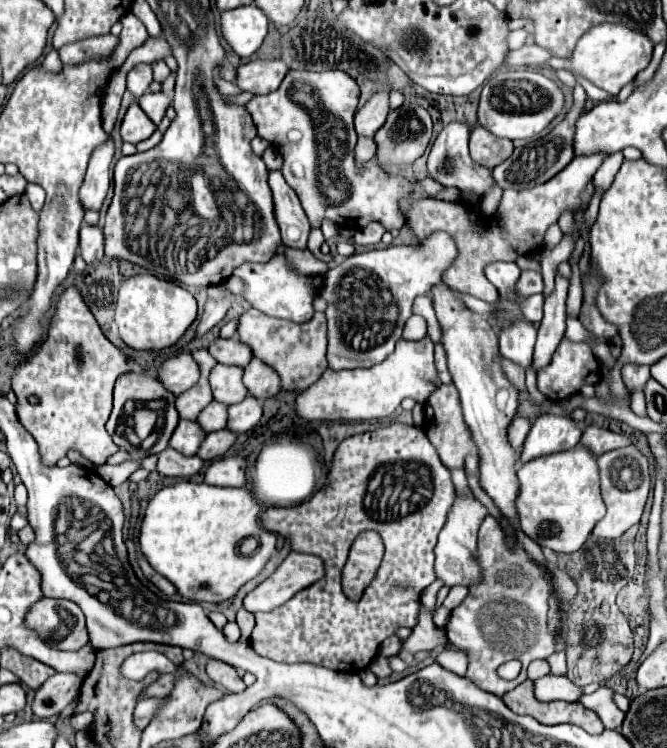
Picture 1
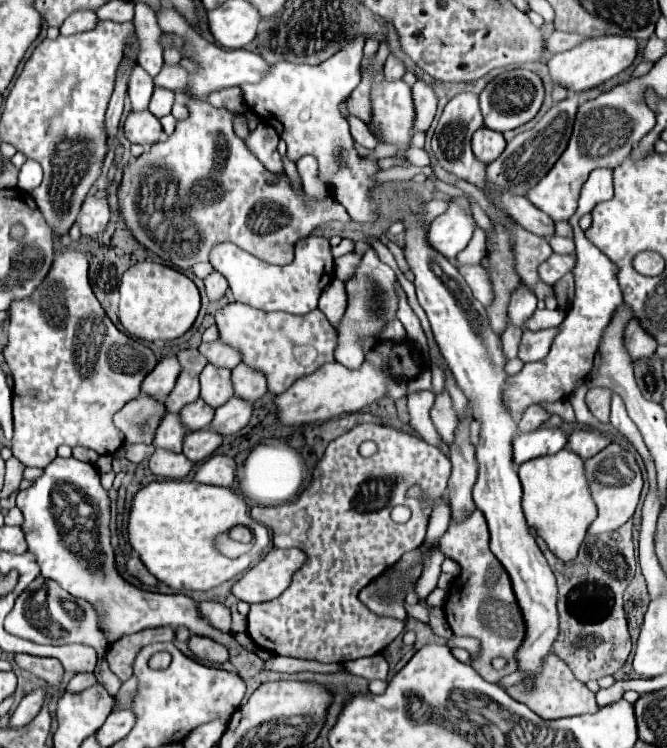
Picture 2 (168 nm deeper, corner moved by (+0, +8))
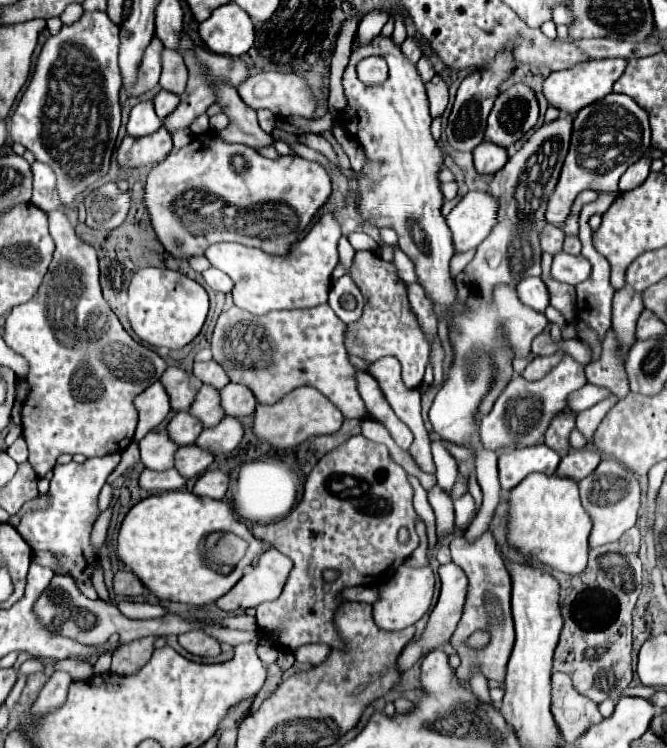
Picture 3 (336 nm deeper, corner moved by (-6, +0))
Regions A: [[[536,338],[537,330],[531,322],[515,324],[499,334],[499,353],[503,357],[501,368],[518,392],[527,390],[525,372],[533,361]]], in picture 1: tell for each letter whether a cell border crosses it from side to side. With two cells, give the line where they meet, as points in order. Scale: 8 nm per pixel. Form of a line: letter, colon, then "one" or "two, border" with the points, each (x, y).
A: two, border (503, 359), (506, 358), (514, 362), (524, 372)

